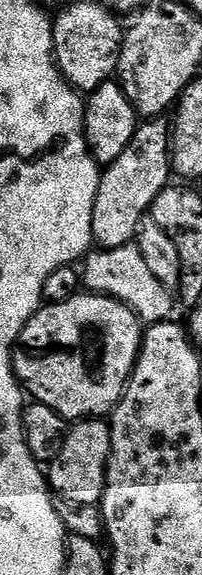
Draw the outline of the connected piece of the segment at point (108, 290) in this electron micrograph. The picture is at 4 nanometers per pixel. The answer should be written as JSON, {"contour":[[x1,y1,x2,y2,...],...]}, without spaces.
{"contour":[[123,246,113,250,97,249,89,253,82,262,82,282,93,294,105,294,107,298,116,298,125,302,141,320,141,323,151,324,171,319,173,295,158,280,142,260,142,252,135,246]]}

